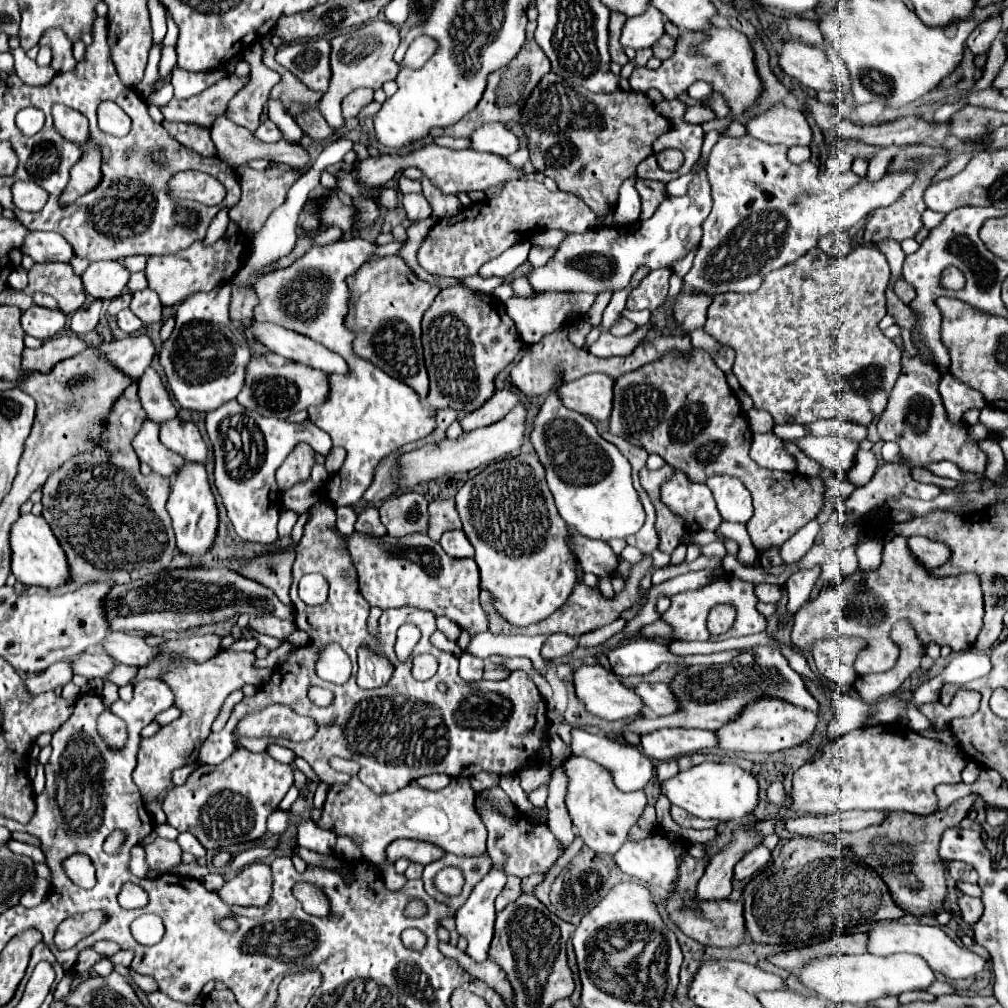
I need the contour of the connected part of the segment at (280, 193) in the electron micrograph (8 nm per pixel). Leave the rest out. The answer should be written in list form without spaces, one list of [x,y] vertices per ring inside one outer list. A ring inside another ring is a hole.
[[[240,167],[240,171],[236,171],[240,177],[240,185],[242,185],[242,199],[238,201],[238,205],[234,205],[230,209],[230,219],[234,223],[238,223],[238,227],[252,239],[254,233],[260,231],[260,227],[266,223],[268,215],[278,209],[284,203],[284,195],[288,193],[288,189],[292,187],[292,183],[300,177],[300,173],[288,169],[278,169],[278,167],[270,167],[264,171],[254,171],[248,167]]]

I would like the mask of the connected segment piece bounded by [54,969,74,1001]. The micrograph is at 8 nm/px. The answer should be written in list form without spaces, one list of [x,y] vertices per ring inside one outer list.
[[[68,969],[66,971],[66,977],[58,983],[58,987],[56,987],[56,991],[54,991],[54,1001],[62,1001],[66,995],[68,995],[68,991],[70,991],[70,985],[72,985],[72,975],[74,973],[74,969]]]

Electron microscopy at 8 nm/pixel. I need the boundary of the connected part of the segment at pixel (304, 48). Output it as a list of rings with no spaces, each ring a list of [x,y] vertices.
[[[326,39],[288,43],[278,49],[276,61],[290,69],[306,87],[326,93],[330,85],[330,43]]]

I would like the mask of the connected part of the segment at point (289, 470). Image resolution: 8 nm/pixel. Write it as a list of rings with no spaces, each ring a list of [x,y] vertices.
[[[304,442],[298,443],[275,473],[280,491],[285,492],[296,483],[310,477],[310,471],[315,463],[315,452]]]

